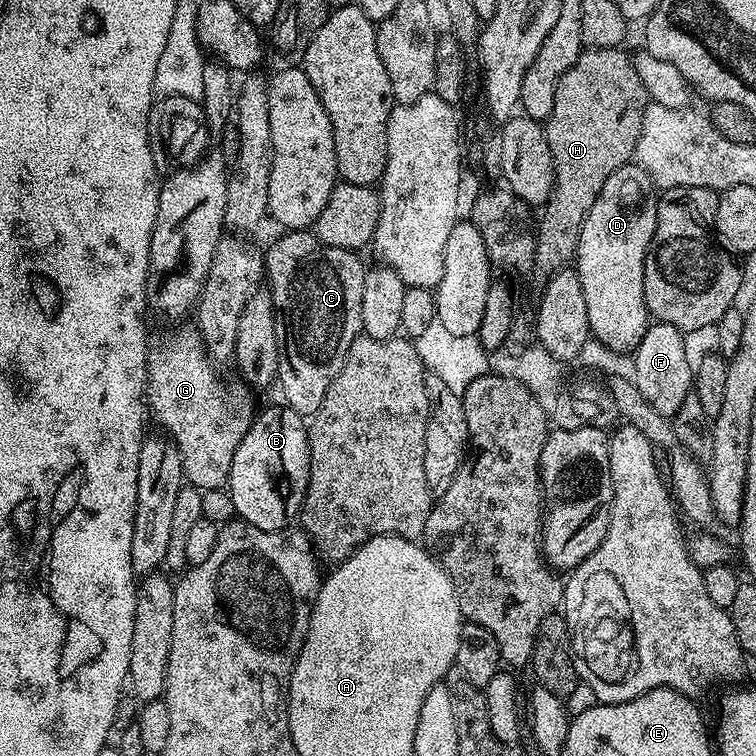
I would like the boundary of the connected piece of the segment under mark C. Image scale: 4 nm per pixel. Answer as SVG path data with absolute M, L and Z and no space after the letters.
M288 230L273 242L264 252L266 288L272 293L272 313L278 342L278 389L284 395L283 403L294 409L298 415L315 416L330 382L342 370L346 350L350 342L361 335L362 329L362 282L366 264L359 260L357 253L350 248L326 246L308 230Z

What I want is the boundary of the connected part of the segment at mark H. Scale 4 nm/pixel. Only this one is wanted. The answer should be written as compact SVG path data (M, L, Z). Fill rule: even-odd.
M589 48L562 74L554 90L554 106L542 131L550 146L554 187L534 224L536 249L531 275L547 282L559 268L573 263L582 222L606 178L633 159L646 93L634 70L632 56L619 48Z

